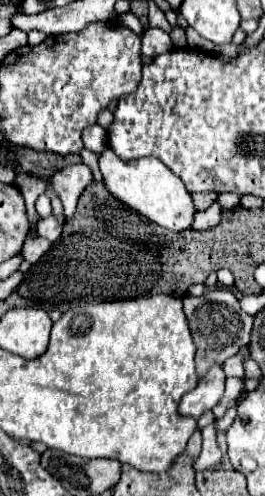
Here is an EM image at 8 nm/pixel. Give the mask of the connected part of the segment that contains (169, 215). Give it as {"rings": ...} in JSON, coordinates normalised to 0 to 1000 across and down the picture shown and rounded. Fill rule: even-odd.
{"rings":[[[404,300],[374,313],[374,341],[404,385],[487,421],[555,438],[570,450],[623,458],[638,466],[691,466],[721,458],[736,429],[721,393],[698,385],[683,361],[668,361],[600,321],[532,317],[502,325],[464,325],[426,304]]]}

